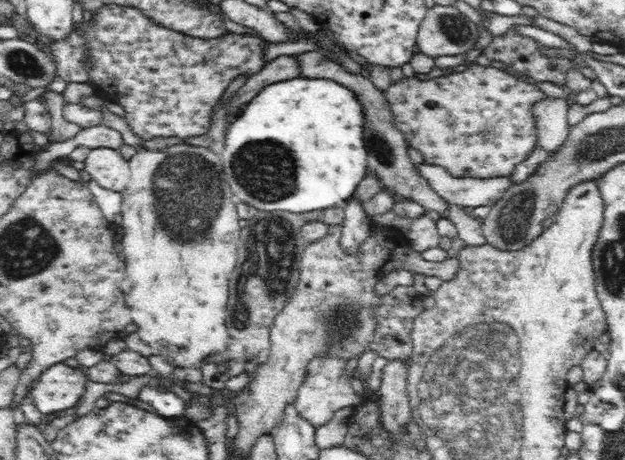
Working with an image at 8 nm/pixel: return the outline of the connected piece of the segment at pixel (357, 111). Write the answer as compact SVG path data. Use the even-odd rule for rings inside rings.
M302 76L273 83L260 90L229 123L221 162L224 177L244 203L259 211L306 213L343 206L369 174L364 145L364 109L352 90L324 78Z

